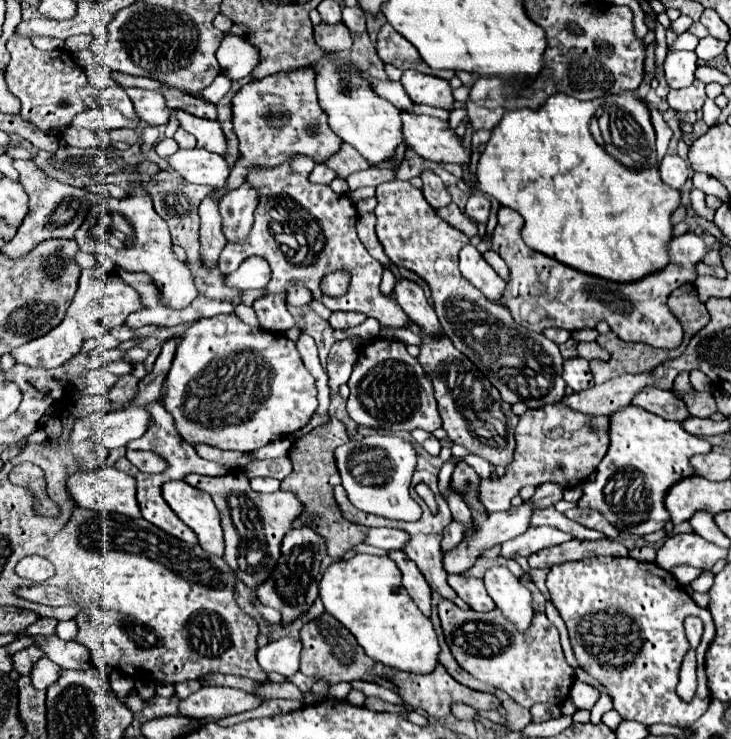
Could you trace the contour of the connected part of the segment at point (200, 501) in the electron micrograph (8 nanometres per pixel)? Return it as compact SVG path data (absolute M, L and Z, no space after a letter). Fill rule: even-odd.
M168 481L162 485L162 497L170 509L200 539L200 547L216 557L224 555L224 537L220 515L208 493L190 487L184 481Z

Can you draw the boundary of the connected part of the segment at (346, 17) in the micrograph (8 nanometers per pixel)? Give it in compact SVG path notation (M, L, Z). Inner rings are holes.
M344 7L342 21L352 33L358 33L358 35L366 33L366 19L364 19L364 13L360 7Z

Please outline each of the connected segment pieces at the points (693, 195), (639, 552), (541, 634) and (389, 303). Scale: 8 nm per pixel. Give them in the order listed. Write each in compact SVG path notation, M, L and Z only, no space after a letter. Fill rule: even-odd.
M692 189L692 191L690 191L690 199L692 199L692 209L694 209L698 215L702 215L704 219L712 221L714 211L710 211L710 209L704 205L704 193L702 193L700 189Z
M643 546L629 551L629 556L642 562L655 562L657 550L652 546Z
M442 599L438 603L438 615L454 657L468 673L476 675L476 679L506 691L522 707L532 707L534 703L558 705L568 697L574 683L574 669L566 663L558 629L544 613L536 613L528 633L518 633L498 607L488 613L462 611L452 601Z
M294 155L290 159L286 159L284 163L276 165L276 167L260 167L256 165L254 169L250 169L250 173L246 175L246 183L250 183L256 191L260 191L260 199L258 199L258 205L256 205L256 211L254 211L254 225L252 225L252 233L248 237L248 241L244 243L234 243L234 245L226 245L220 253L220 273L232 273L238 269L238 265L250 257L250 255L260 255L264 257L270 267L272 267L272 283L266 285L266 295L256 299L252 303L254 311L256 311L256 317L258 317L258 323L264 331L270 331L270 333L284 333L288 331L290 327L294 327L294 319L292 315L288 313L286 309L286 291L294 285L302 285L306 289L310 289L312 297L320 303L324 303L328 309L332 311L362 311L366 313L368 317L374 317L380 321L382 329L384 327L404 327L408 323L408 315L400 309L400 305L396 305L396 301L392 299L386 299L378 285L380 285L380 279L382 279L382 265L366 251L366 247L362 245L362 241L358 239L358 233L356 233L356 221L358 221L358 213L356 213L356 207L354 203L350 201L350 197L346 195L338 195L334 193L328 185L312 185L308 181L308 175L310 171L314 169L316 161L312 157L306 157L306 155ZM332 269L346 269L350 271L352 275L352 281L350 281L350 291L344 295L344 297L338 297L338 299L332 299L332 297L324 297L320 293L320 277L326 273L326 271L332 271Z

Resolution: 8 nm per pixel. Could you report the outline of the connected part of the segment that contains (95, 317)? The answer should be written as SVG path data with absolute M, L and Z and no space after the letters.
M96 265L92 269L82 271L76 297L74 297L72 305L68 307L68 317L78 321L84 339L98 339L112 327L122 325L130 313L136 313L140 309L142 309L142 299L136 293L136 289L132 289L128 283L120 281L120 277L116 273L108 273L100 265Z

